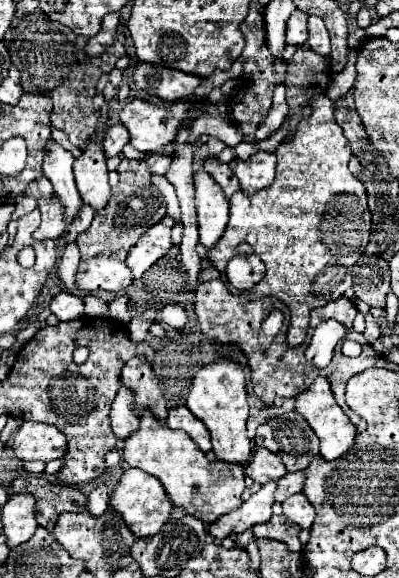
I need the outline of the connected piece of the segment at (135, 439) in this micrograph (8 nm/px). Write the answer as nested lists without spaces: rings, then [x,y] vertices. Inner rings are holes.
[[[149,409],[143,411],[139,429],[125,439],[123,459],[129,463],[129,467],[139,467],[149,475],[155,475],[163,483],[173,505],[185,507],[189,515],[195,515],[205,525],[213,523],[217,517],[233,511],[243,503],[241,501],[241,493],[245,491],[243,467],[235,463],[229,465],[223,461],[211,463],[185,431],[171,431]]]

